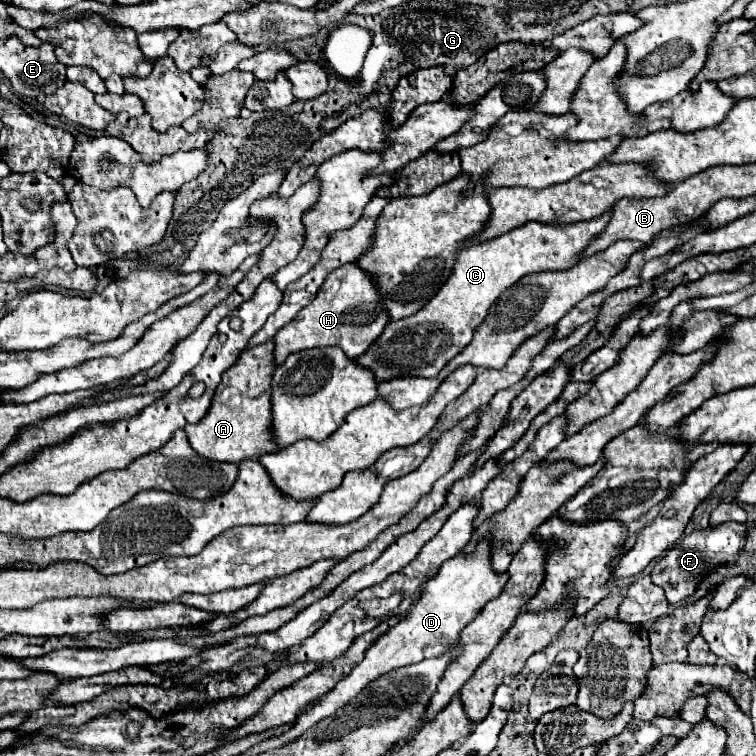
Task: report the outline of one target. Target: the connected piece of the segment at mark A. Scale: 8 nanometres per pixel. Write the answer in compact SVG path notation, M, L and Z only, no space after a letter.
M269 340L245 350L237 364L223 374L205 418L185 428L195 452L209 460L239 464L245 458L259 458L279 450L279 444L275 444L271 436L271 378L275 372L273 348L275 342Z

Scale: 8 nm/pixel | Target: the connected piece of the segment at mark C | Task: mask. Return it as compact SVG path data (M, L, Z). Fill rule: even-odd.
M611 210L599 218L575 224L527 222L503 236L463 248L443 288L417 314L403 320L391 320L379 340L357 362L373 370L377 382L399 376L435 378L439 370L471 342L475 328L485 320L489 306L501 292L527 272L567 270L575 266L581 252L605 230L609 220Z

